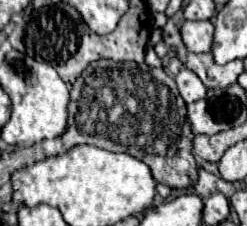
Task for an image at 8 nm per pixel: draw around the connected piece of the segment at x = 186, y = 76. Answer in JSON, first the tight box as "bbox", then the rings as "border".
{"bbox":[176,68,206,104],"border":[[[182,68],[176,76],[176,84],[178,84],[178,90],[180,90],[180,96],[184,98],[186,104],[192,104],[200,98],[204,98],[206,94],[206,86],[200,82],[200,78],[188,70],[188,68]]]}

